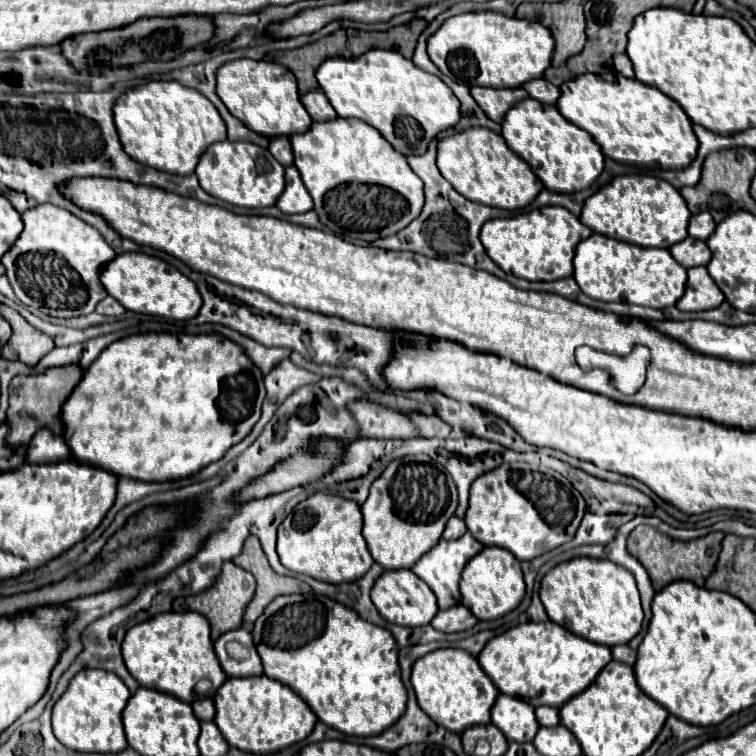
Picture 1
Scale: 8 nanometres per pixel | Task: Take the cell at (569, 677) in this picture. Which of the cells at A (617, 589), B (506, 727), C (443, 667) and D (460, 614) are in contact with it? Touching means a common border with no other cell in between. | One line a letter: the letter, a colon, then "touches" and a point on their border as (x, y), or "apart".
A: touches (576, 634)
B: touches (518, 698)
C: touches (487, 675)
D: apart

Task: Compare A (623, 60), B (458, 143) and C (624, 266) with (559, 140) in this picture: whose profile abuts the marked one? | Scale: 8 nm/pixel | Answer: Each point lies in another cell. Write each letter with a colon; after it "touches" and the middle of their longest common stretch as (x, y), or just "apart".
A: apart
B: touches (523, 160)
C: apart

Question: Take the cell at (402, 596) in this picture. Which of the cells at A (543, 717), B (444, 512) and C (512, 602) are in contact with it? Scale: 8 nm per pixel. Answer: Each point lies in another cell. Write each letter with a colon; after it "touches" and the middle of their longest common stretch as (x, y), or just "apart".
A: apart
B: touches (397, 569)
C: apart

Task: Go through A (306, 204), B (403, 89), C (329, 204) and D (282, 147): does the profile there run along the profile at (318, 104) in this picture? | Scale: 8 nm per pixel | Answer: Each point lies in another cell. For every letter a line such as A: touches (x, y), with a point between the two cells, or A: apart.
A: apart
B: touches (329, 101)
C: touches (325, 120)
D: apart

